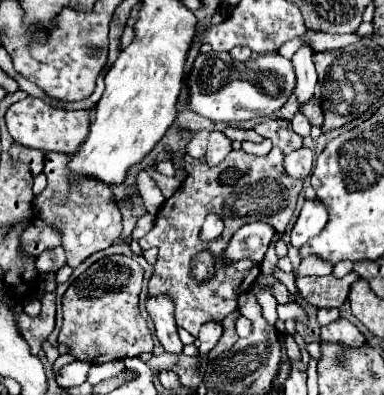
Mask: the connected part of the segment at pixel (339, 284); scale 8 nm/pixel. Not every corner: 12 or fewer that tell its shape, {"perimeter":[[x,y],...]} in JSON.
{"perimeter":[[357,273],[303,277],[299,293],[317,309],[341,307]]}

